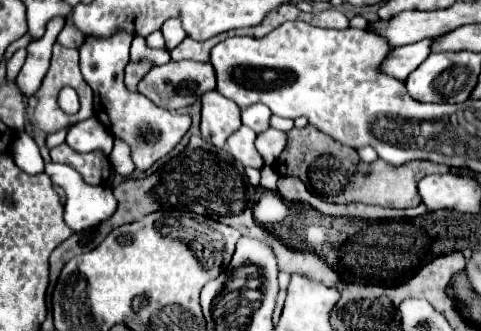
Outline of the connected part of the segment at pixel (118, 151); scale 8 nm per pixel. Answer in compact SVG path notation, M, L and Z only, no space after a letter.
M115 138L114 150L108 158L110 158L110 162L112 162L112 166L118 174L122 174L124 178L128 178L132 174L134 162L132 162L132 156L130 156L130 148L125 142Z

